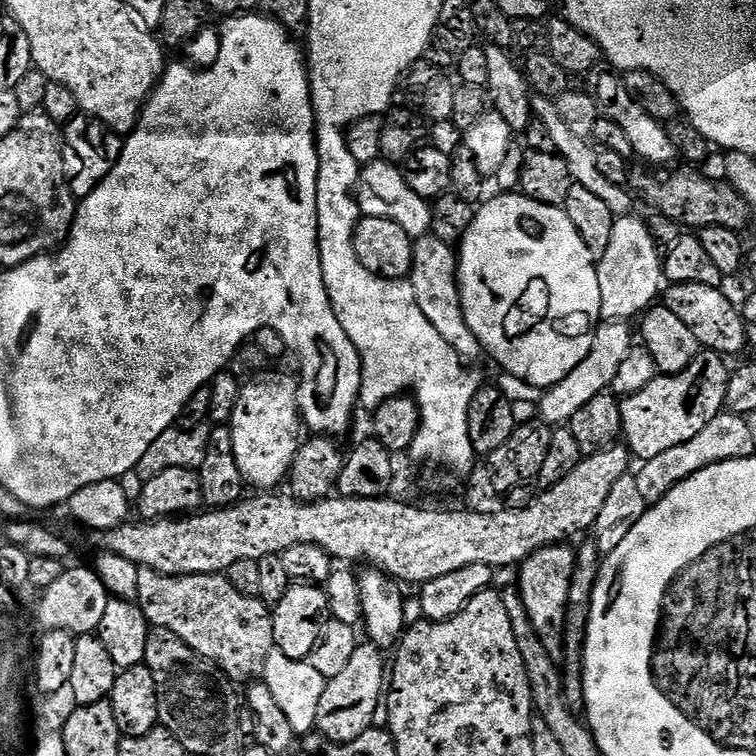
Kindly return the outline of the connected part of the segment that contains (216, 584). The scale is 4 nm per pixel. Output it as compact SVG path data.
M140 568L138 590L135 603L139 604L142 614L148 619L152 628L165 628L170 634L178 634L190 650L215 666L223 675L233 682L256 682L263 677L266 670L266 658L274 651L274 626L269 605L263 604L255 596L238 594L229 582L227 575L211 572L193 576L167 576L149 568Z

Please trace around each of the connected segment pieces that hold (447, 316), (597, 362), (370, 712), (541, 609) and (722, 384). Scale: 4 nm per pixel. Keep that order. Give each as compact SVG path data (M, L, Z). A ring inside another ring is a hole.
M431 234L415 237L412 245L412 271L410 273L410 287L416 307L430 318L430 326L454 346L454 350L465 361L472 362L476 355L481 355L482 349L478 338L466 326L464 311L460 305L460 285L458 283L458 256L453 245L442 242L442 238Z
M605 321L597 325L594 342L591 343L590 353L553 388L547 389L538 402L539 415L545 423L562 426L590 402L590 399L600 392L607 391L617 376L619 367L634 342L634 334L630 332L631 325L625 321Z
M371 642L357 643L350 663L342 669L334 679L327 681L322 694L322 702L318 702L318 718L315 731L325 740L333 744L349 744L354 742L370 727L373 727L376 711L381 711L382 697L386 692L386 660L385 653Z
M567 543L552 544L549 548L539 548L530 554L519 565L520 585L518 591L526 606L526 614L530 614L538 638L546 650L557 658L564 655L564 639L566 638L566 606L570 598L570 578L574 578L576 553Z
M701 350L686 366L686 370L671 374L658 374L642 390L620 400L622 410L622 433L626 447L637 461L658 458L658 454L673 446L682 446L714 422L714 418L725 411L726 386L730 375L729 361L719 352Z

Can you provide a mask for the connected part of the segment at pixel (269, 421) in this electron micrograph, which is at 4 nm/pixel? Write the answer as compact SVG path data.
M280 370L276 376L269 376L268 380L260 380L260 384L247 381L241 387L238 406L234 406L234 414L230 421L232 441L234 442L234 459L238 462L238 470L242 474L245 485L256 487L256 490L276 490L280 483L285 483L286 473L294 458L298 454L302 443L302 384L295 375L284 380L287 371Z

